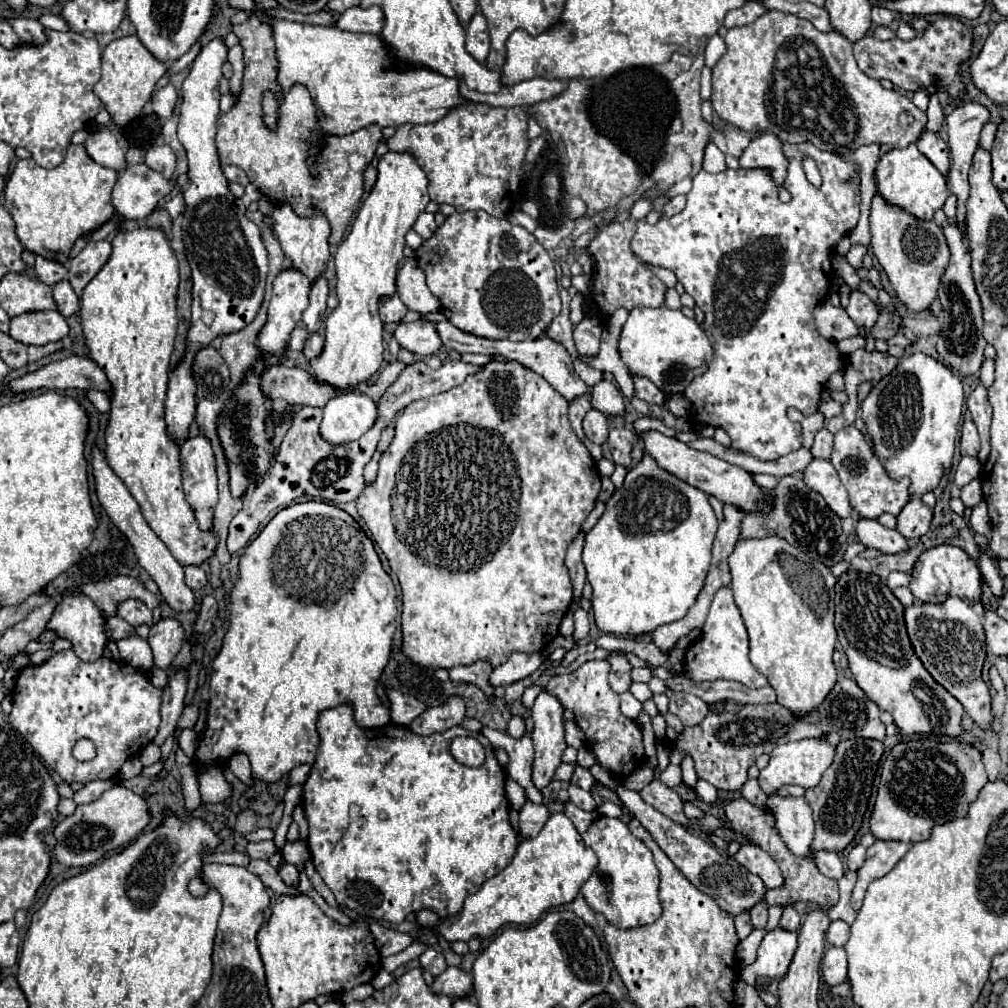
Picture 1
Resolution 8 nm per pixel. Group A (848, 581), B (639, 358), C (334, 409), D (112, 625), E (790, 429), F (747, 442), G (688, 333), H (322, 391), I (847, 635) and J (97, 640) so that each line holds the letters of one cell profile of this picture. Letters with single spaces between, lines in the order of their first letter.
A I
B G
C
D
E F
H
J

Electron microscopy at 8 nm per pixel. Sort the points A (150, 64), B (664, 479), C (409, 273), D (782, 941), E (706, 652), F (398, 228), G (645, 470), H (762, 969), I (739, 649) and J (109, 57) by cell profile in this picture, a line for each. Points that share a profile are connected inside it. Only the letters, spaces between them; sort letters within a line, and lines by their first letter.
A J
B G
C
D H
E I
F

